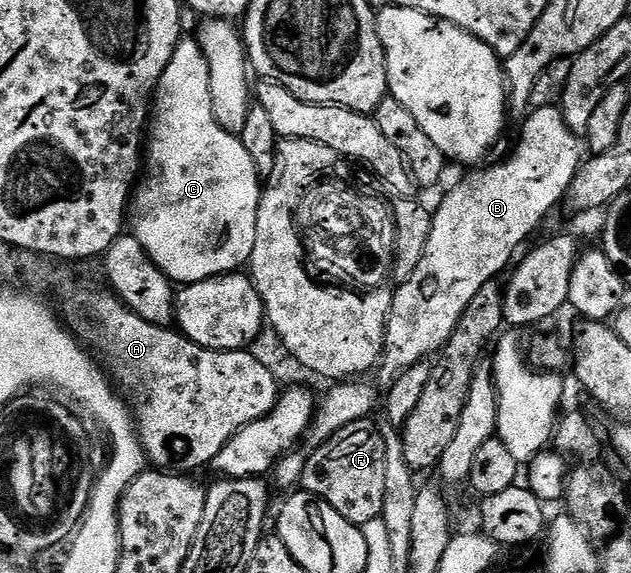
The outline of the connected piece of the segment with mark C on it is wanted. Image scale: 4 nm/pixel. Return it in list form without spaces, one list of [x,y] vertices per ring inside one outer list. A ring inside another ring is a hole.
[[[184,37],[177,44],[177,48],[173,52],[173,60],[169,60],[169,64],[159,81],[159,86],[155,89],[153,105],[149,111],[149,125],[145,130],[145,165],[142,167],[141,177],[134,187],[129,203],[130,229],[133,231],[135,239],[141,244],[141,248],[145,248],[145,252],[153,260],[153,264],[157,264],[157,268],[161,268],[161,272],[165,272],[172,283],[204,282],[205,279],[215,278],[219,274],[230,274],[238,271],[250,263],[251,253],[257,240],[257,212],[259,211],[260,197],[261,179],[249,152],[245,152],[245,144],[241,144],[238,136],[229,133],[225,128],[221,128],[221,124],[213,112],[209,64],[206,56],[203,55],[203,49],[194,37]]]

